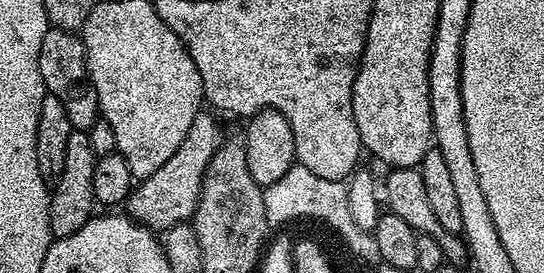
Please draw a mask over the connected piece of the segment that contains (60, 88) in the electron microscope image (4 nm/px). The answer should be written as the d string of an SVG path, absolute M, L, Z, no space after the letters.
M50 28L42 36L42 52L38 56L38 72L42 72L45 91L53 94L66 108L66 116L73 130L89 131L100 118L98 96L88 75L88 61L84 51L84 40L71 30Z

